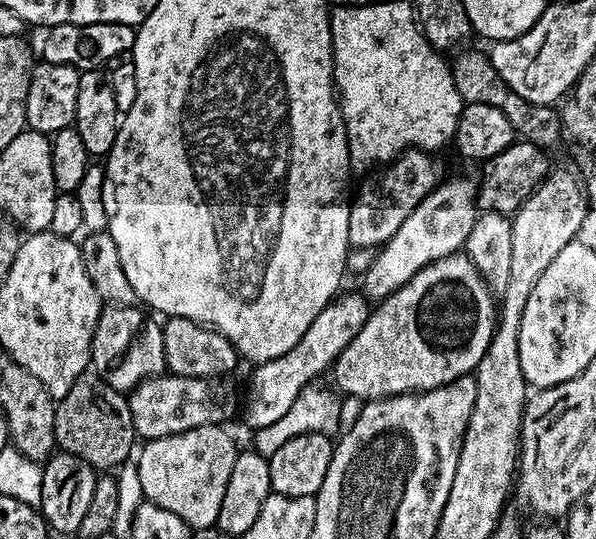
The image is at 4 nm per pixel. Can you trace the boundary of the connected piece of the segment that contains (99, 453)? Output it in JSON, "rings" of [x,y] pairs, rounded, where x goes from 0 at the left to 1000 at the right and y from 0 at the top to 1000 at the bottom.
{"rings":[[[159,686],[141,688],[129,707],[122,707],[116,729],[94,746],[92,827],[122,848],[136,848],[136,855],[158,866],[161,876],[200,870],[221,850],[230,829],[223,766],[216,766],[213,733],[190,722]]]}

